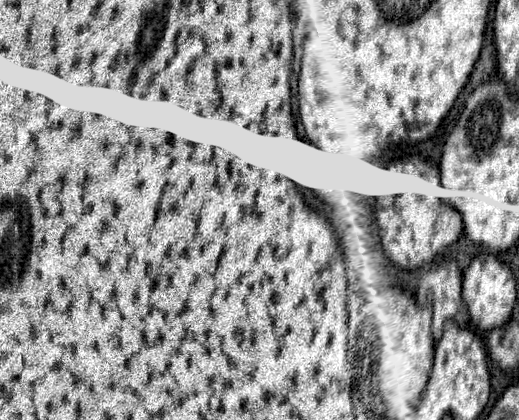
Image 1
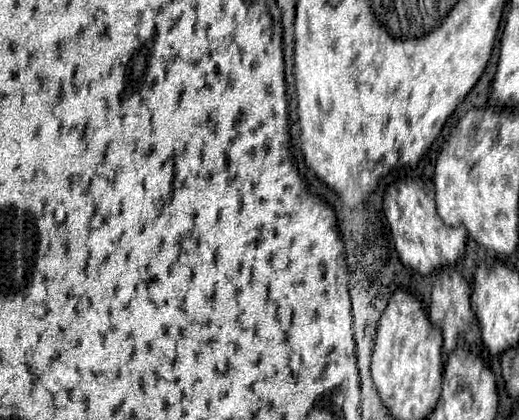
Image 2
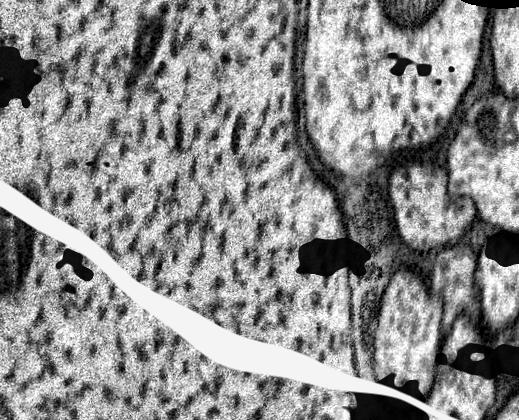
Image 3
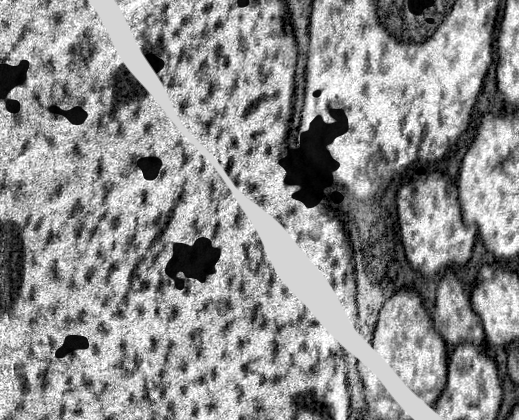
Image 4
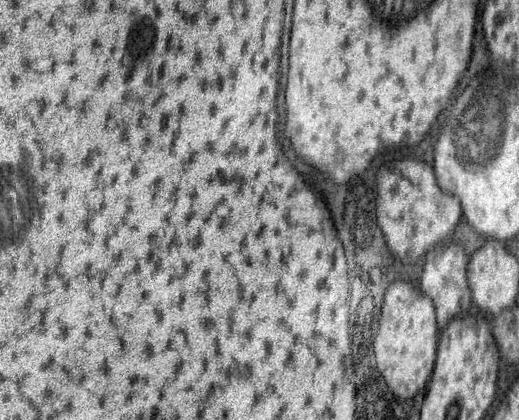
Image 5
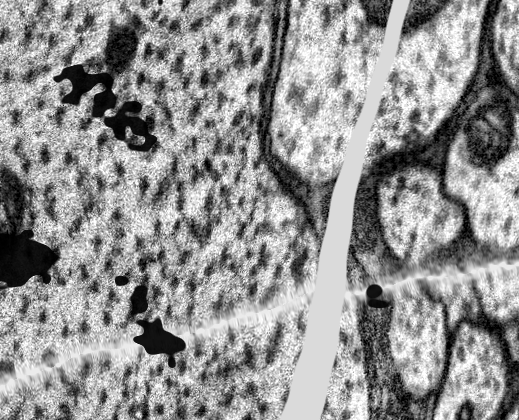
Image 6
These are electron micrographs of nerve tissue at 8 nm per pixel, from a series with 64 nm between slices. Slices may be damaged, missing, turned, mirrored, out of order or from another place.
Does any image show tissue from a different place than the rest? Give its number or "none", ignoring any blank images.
none

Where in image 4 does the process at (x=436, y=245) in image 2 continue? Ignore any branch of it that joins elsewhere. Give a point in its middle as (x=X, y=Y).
(x=430, y=229)

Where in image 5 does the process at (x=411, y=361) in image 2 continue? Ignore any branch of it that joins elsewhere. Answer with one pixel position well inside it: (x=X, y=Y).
(x=405, y=350)

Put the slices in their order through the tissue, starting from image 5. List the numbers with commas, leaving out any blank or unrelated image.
5, 6, 1, 3, 2, 4

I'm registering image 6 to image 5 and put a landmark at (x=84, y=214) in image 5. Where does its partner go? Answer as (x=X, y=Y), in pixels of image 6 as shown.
(x=73, y=208)

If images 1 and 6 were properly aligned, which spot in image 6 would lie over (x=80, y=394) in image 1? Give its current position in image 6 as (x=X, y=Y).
(x=78, y=373)

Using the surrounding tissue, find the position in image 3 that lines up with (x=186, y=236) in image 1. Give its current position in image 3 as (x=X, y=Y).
(x=191, y=207)

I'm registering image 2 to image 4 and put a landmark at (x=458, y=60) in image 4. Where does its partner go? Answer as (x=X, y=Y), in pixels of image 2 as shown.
(x=457, y=63)

